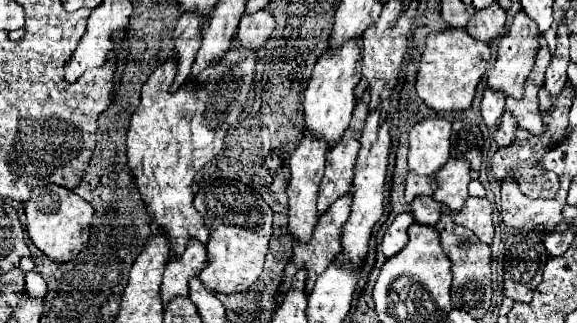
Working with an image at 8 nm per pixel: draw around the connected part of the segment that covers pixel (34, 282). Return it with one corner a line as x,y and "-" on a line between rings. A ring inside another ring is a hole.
36,271
26,273
26,293
32,293
32,297
42,301
46,297
46,281

